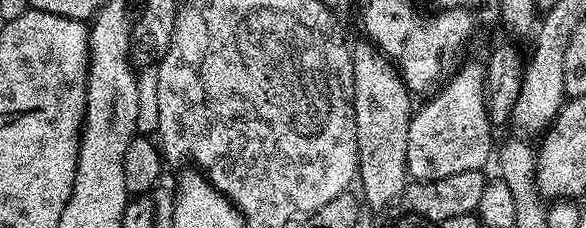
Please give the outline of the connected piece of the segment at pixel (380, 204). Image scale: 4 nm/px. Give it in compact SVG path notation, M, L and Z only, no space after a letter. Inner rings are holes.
M361 41L351 47L353 65L353 113L355 114L355 140L359 150L358 182L363 182L363 195L375 211L383 211L398 200L407 188L407 146L409 125L413 114L412 94L403 84L390 58L375 46Z

